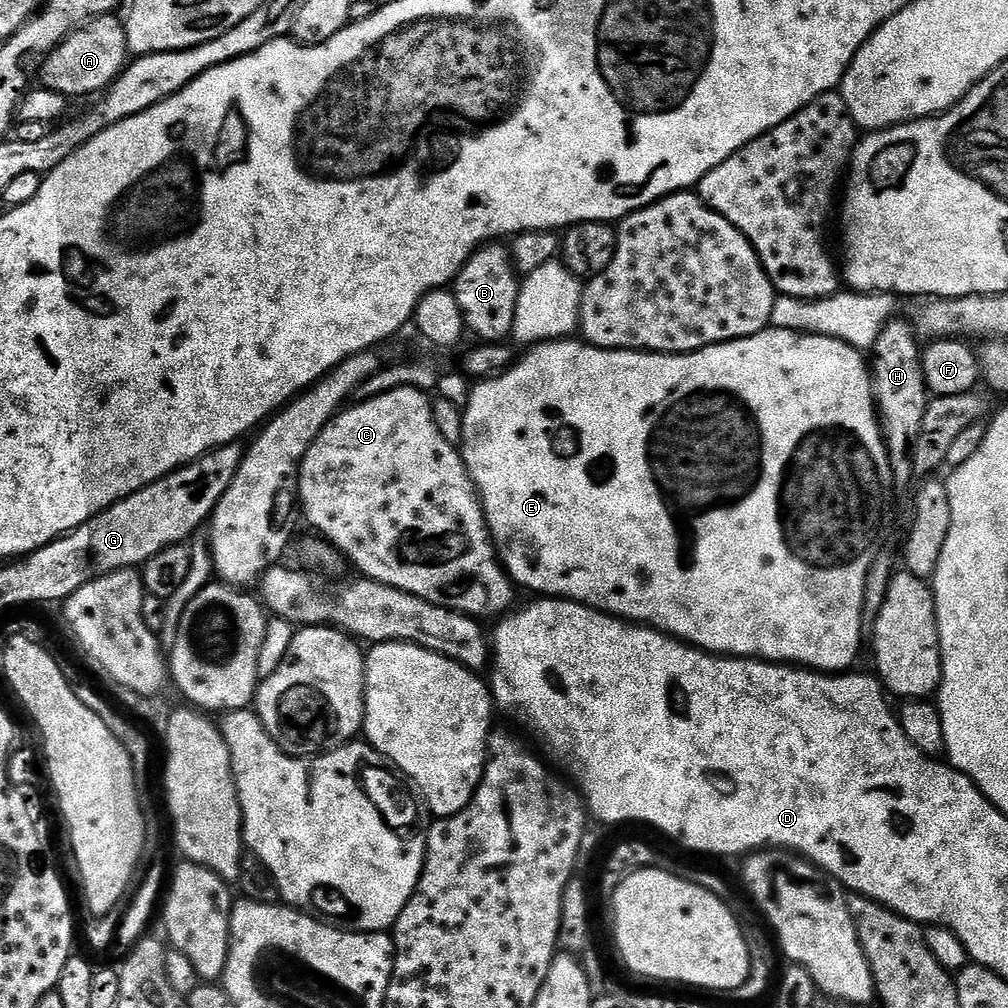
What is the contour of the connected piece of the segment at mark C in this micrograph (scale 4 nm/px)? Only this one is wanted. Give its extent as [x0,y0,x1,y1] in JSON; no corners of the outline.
[298,388,518,618]

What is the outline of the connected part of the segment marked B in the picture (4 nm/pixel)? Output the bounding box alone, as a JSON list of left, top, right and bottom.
[454,242,521,342]

